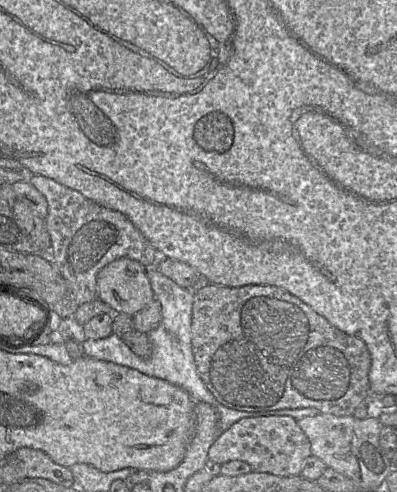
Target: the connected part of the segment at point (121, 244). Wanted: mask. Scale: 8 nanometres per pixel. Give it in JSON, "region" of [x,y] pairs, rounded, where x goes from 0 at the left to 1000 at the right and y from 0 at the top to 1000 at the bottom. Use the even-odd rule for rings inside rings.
{"region":[[[83,356],[76,372],[118,407],[121,433],[113,443],[113,457],[128,488],[128,533],[161,565],[174,591],[199,622],[247,608],[244,559],[275,535],[302,524],[335,526],[370,545],[373,559],[373,547],[393,545],[406,530],[406,514],[380,498],[312,435],[270,425],[214,402],[202,390],[118,360]]]}

